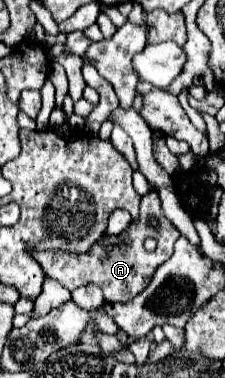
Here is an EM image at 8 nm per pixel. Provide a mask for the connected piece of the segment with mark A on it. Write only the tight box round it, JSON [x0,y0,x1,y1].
[33,190,179,302]

